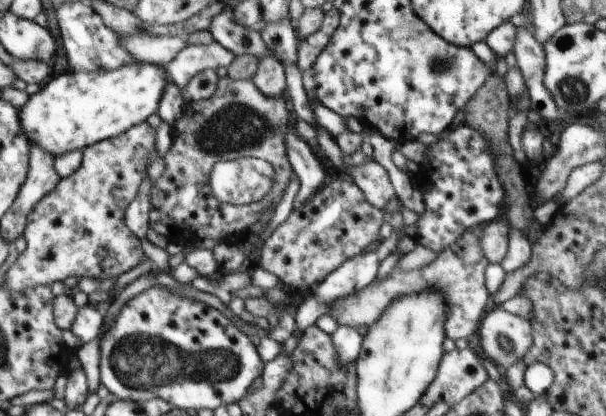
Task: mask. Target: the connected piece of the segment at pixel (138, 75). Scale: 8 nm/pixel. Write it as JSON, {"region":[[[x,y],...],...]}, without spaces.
{"region":[[[133,61],[119,69],[73,70],[51,78],[19,110],[23,134],[27,135],[30,145],[43,147],[55,158],[71,151],[86,150],[146,122],[158,111],[169,78],[166,67],[143,61]]]}

